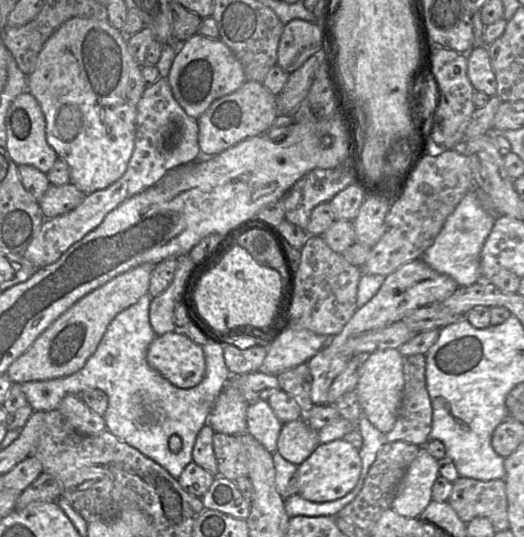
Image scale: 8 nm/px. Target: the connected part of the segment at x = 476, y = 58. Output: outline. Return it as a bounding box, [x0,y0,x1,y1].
[467,45,497,96]

